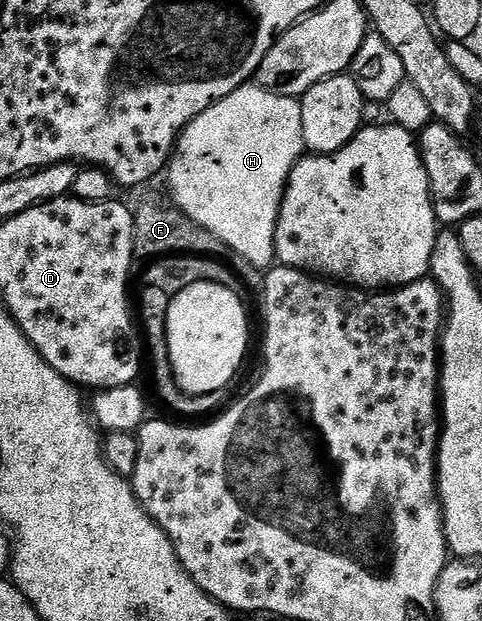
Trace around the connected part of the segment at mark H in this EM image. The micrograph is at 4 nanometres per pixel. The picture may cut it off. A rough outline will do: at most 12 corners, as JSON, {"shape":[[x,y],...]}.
{"shape":[[249,81],[181,131],[170,198],[277,262],[300,99]]}

